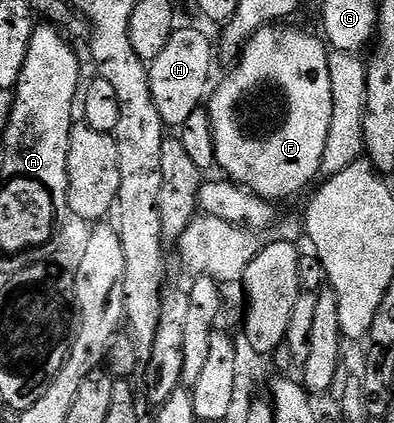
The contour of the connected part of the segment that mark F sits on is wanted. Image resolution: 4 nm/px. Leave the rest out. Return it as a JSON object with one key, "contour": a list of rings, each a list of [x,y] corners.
{"contour":[[[274,25],[265,27],[261,31],[256,31],[249,39],[249,44],[241,52],[240,59],[232,64],[233,72],[216,87],[208,96],[207,110],[211,117],[211,125],[215,133],[215,153],[217,154],[217,167],[232,182],[249,188],[259,197],[270,201],[277,199],[289,199],[292,195],[297,195],[313,178],[321,175],[321,162],[323,161],[323,149],[327,149],[327,133],[331,133],[331,117],[333,116],[333,86],[331,85],[331,69],[329,68],[330,48],[326,46],[320,38],[308,35],[305,31],[296,31],[289,25]]]}

